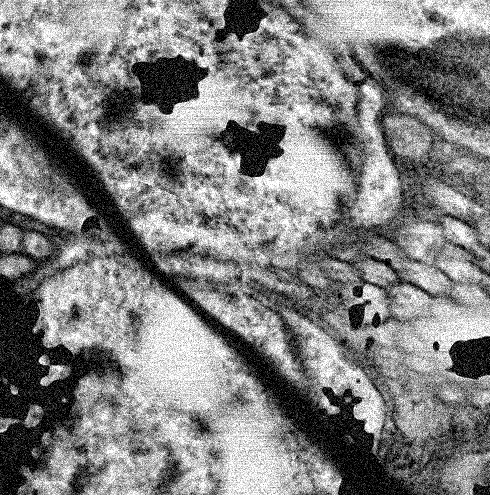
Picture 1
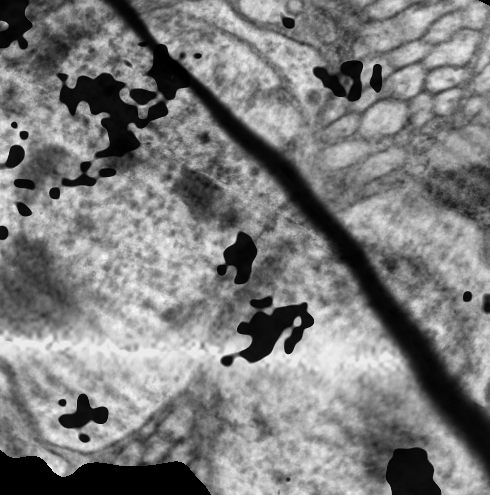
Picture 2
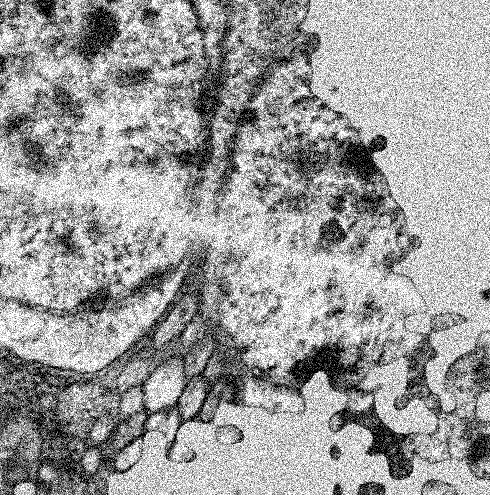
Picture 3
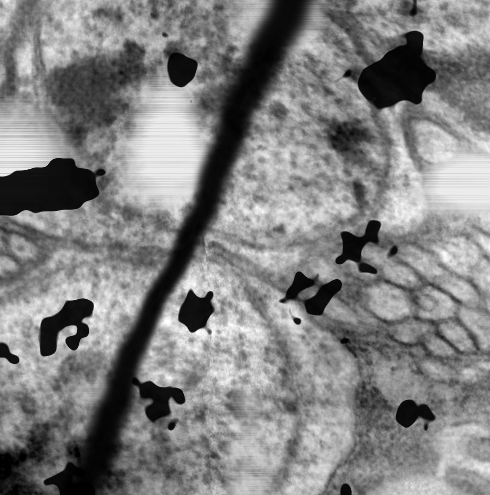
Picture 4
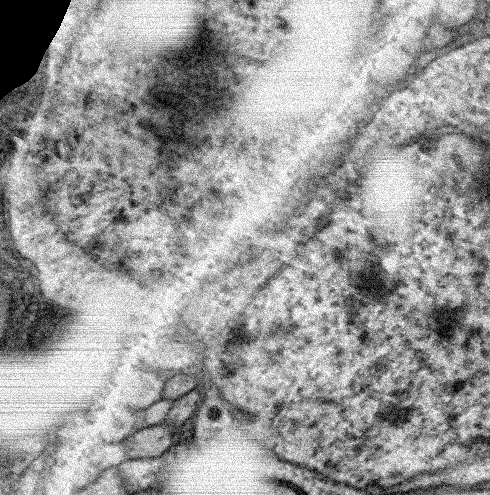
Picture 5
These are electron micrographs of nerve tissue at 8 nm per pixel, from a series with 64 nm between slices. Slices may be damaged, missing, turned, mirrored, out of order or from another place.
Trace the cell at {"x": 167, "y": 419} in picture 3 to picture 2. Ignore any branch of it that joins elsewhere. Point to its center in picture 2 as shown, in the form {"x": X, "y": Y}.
{"x": 415, "y": 76}

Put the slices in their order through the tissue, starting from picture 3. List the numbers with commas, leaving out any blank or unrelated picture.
3, 1, 4, 2, 5

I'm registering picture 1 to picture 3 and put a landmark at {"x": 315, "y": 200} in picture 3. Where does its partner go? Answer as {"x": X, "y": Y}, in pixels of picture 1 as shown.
{"x": 168, "y": 145}

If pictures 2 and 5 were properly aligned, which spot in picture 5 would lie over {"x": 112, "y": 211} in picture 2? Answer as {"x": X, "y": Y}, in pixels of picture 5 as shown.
{"x": 453, "y": 266}

